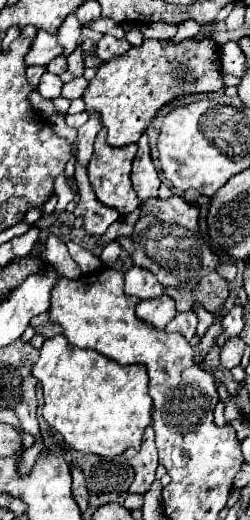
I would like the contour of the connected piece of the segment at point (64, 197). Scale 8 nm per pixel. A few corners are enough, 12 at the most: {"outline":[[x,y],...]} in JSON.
{"outline":[[64,172],[55,178],[54,193],[58,197],[57,216],[65,212],[75,197],[65,181]]}

